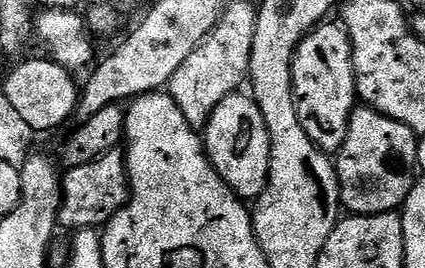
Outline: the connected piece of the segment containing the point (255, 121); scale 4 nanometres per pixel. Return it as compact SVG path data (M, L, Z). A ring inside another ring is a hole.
M247 92L231 93L222 99L222 103L218 103L218 107L214 107L214 115L210 115L208 125L202 131L202 140L218 175L235 191L237 197L255 199L263 195L270 171L270 135L266 131L266 119L262 119L262 111L258 111L258 103Z

